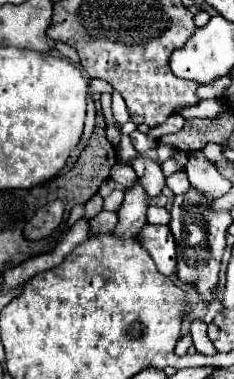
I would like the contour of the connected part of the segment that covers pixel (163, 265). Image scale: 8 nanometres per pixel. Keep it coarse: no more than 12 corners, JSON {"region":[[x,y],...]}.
{"region":[[145,224],[137,236],[157,270],[175,274],[169,226]]}

